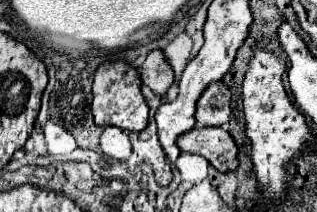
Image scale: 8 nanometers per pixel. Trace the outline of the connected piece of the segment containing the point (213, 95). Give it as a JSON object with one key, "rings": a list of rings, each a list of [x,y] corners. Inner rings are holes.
{"rings":[[[212,82],[196,102],[196,124],[198,126],[222,126],[230,120],[230,90],[224,82]]]}

